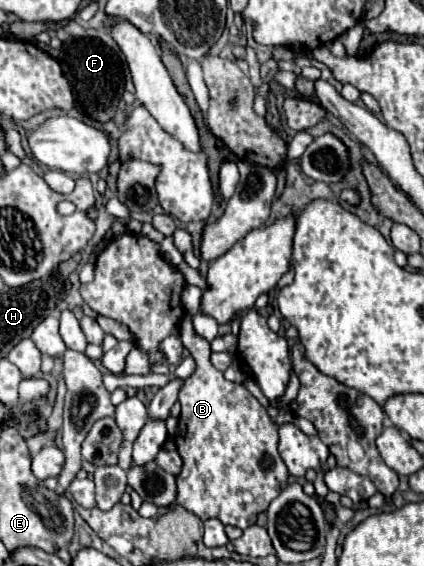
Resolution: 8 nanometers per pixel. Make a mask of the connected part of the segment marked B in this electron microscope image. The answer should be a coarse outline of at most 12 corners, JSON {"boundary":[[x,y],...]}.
{"boundary":[[209,362],[177,398],[177,504],[245,530],[287,486],[279,426]]}

